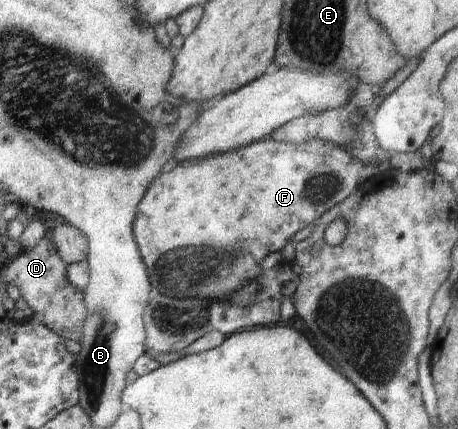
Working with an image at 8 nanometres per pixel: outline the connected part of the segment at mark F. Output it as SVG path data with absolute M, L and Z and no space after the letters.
M270 137L238 147L232 153L222 153L220 157L202 157L188 165L182 163L174 167L156 177L158 181L151 182L134 219L134 237L153 292L171 298L208 299L218 303L236 301L242 307L250 305L260 291L258 277L264 257L281 251L294 233L312 225L322 213L354 193L360 181L376 173L380 175L377 162L366 165L336 143L313 139L299 146L280 143Z

